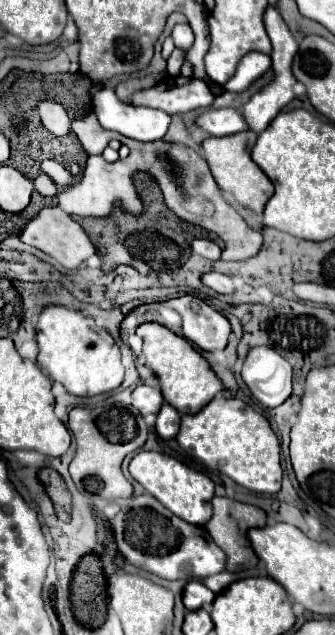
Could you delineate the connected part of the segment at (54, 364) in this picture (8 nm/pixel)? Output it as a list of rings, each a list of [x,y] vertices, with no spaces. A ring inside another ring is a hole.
[[[48,306],[36,324],[36,340],[40,346],[38,364],[48,372],[50,380],[60,382],[74,396],[96,396],[116,390],[124,380],[124,366],[114,338],[86,318],[82,312],[64,306]]]

